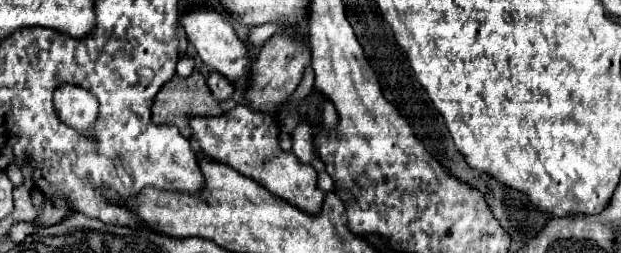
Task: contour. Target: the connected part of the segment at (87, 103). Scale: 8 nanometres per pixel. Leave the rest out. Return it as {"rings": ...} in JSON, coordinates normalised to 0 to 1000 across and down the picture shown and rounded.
{"rings":[[[105,336],[105,399],[98,407],[95,383],[95,399],[89,399],[89,431],[95,447],[95,470],[105,494],[121,502],[121,518],[127,526],[147,526],[147,510],[153,502],[153,462],[159,462],[159,399],[124,336]]]}

